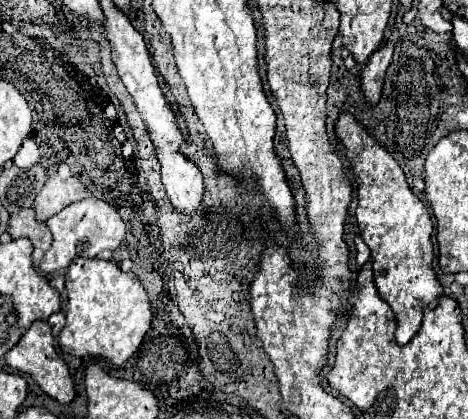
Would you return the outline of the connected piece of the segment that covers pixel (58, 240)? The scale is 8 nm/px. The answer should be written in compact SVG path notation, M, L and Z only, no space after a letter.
M93 196L87 200L79 200L75 204L69 204L59 214L51 216L45 224L53 234L53 244L39 262L39 270L43 274L65 272L67 264L71 264L75 256L95 258L101 250L115 250L125 238L125 222L121 220L119 212L111 204Z

